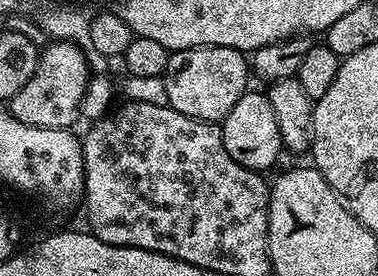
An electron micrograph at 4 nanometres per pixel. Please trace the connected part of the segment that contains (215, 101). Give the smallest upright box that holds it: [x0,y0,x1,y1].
[163,46,250,122]

